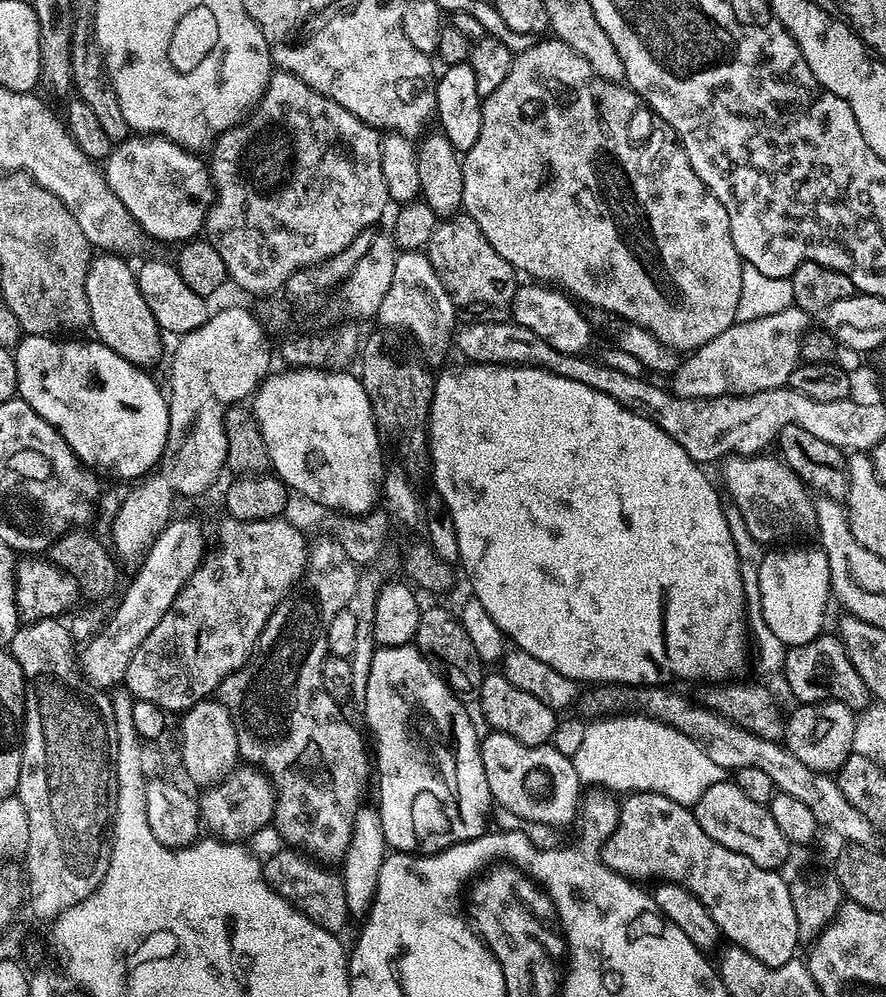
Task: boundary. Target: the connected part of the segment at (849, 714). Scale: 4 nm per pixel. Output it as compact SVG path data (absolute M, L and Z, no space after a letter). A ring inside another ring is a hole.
M820 700L817 704L797 703L795 707L793 712L787 713L784 725L783 743L788 751L794 754L794 758L798 758L798 762L806 762L806 766L810 766L816 772L839 772L842 762L846 762L846 758L852 752L857 713L837 700Z

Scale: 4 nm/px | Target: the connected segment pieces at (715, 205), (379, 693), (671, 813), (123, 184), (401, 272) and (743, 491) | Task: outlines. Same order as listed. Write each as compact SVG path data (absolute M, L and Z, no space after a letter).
M540 38L525 52L515 53L510 74L506 74L502 86L494 90L494 94L482 100L482 130L478 130L478 142L463 153L462 163L462 208L474 222L478 222L478 230L486 234L486 242L510 262L517 273L524 272L536 282L555 286L563 290L569 297L593 304L601 308L601 313L621 316L654 334L658 342L666 342L666 346L677 348L680 353L687 354L702 347L706 342L718 338L722 330L737 323L738 298L742 295L742 270L744 261L734 246L734 238L730 238L730 214L726 214L726 206L714 198L714 194L694 174L694 166L690 166L690 158L684 145L676 137L676 131L653 112L643 98L631 88L620 82L603 80L586 62L586 58L555 38Z
M412 644L402 646L377 647L372 653L372 661L368 664L368 681L366 682L366 698L363 702L364 722L367 731L372 731L372 740L376 743L376 758L374 754L374 778L380 783L380 802L378 809L382 824L382 834L389 849L397 852L411 852L413 854L431 854L441 852L451 844L461 844L484 835L490 824L490 809L494 801L490 794L490 786L486 782L486 770L482 770L480 757L480 740L476 736L476 728L464 709L465 701L448 687L447 682L440 677L426 662L426 658Z
M633 792L623 797L620 804L620 817L618 818L618 826L610 834L610 838L603 841L599 859L602 861L603 867L614 870L620 876L629 878L640 878L636 876L660 876L661 881L670 884L681 884L684 888L689 888L702 902L702 906L706 906L706 910L710 914L710 918L714 918L714 922L718 926L721 937L731 942L735 947L741 948L749 952L754 958L758 958L758 962L762 962L771 968L782 966L786 962L790 962L797 955L796 944L801 943L798 934L798 918L794 918L794 902L790 902L790 890L788 889L789 881L783 880L779 875L779 871L771 868L763 868L762 866L754 866L754 862L750 862L750 858L746 858L742 854L738 854L734 850L726 850L726 846L722 846L718 842L714 842L714 838L710 838L702 830L702 826L698 826L696 821L696 813L689 805L679 804L670 798L666 798L657 792Z
M132 134L121 139L113 147L103 165L102 176L106 187L120 199L122 206L126 206L126 210L139 227L141 224L156 240L183 242L193 239L203 229L204 216L208 213L208 206L214 195L205 161L200 161L196 156L199 155L195 151L182 148L173 140L159 134Z
M401 251L394 266L394 279L390 282L390 291L382 302L378 313L381 325L406 330L407 335L421 349L440 348L448 344L457 327L458 309L450 294L442 286L434 266L423 251Z
M732 454L719 465L724 479L723 491L731 507L741 514L746 529L763 546L771 540L784 540L787 536L804 536L816 531L816 505L809 489L779 458L771 460L768 454L737 456Z

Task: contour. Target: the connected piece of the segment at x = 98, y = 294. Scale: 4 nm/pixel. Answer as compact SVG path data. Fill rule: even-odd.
M93 255L88 262L86 274L86 302L90 306L90 328L95 339L101 344L110 346L122 358L132 364L149 366L164 352L164 344L160 341L162 329L150 314L150 306L146 306L146 298L142 298L142 290L136 281L133 265L128 265L123 255Z

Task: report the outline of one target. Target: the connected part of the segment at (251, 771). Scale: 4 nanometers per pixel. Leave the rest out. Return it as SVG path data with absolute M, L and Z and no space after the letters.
M237 766L233 768L224 780L203 789L199 793L198 803L200 806L200 818L206 825L209 833L215 834L219 839L229 842L247 841L247 836L252 836L255 832L260 832L264 827L273 823L276 815L276 787L272 784L271 777L266 772L256 766Z

